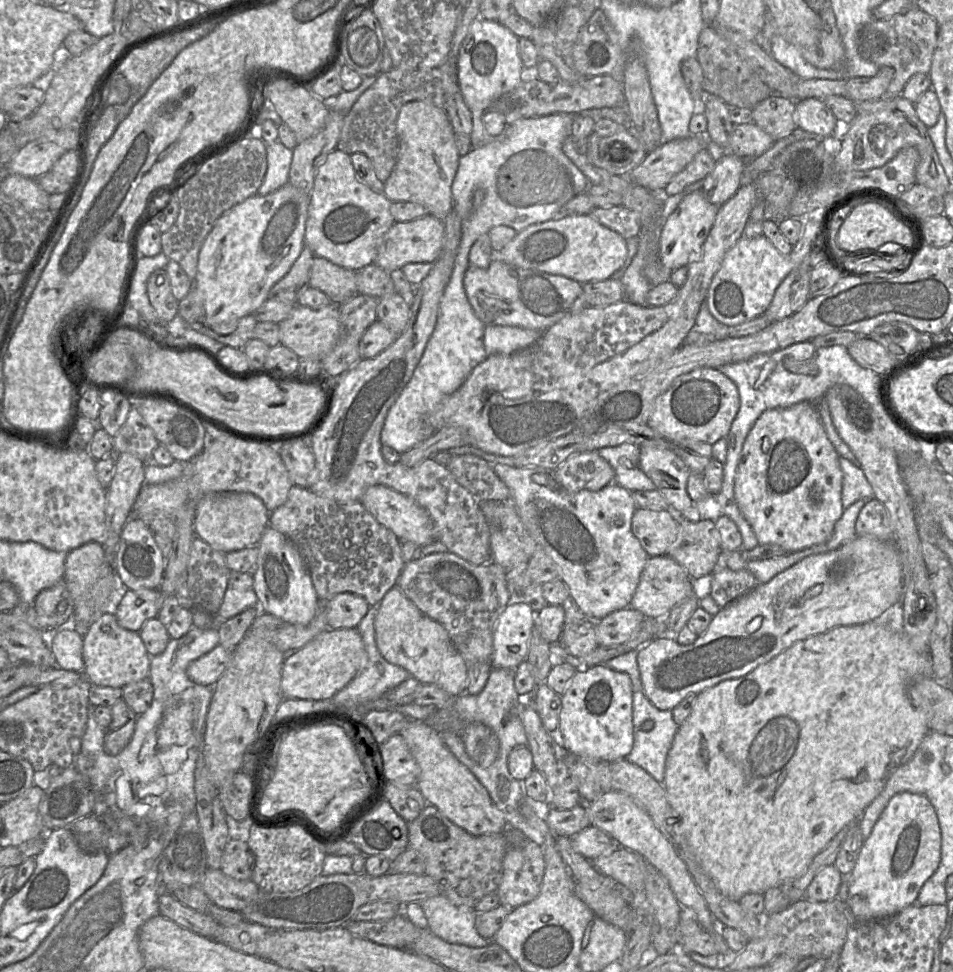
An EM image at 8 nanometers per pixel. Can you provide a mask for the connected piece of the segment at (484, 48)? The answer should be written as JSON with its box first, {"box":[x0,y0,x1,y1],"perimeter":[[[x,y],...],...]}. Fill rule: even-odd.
{"box":[457,19,523,148],"perimeter":[[[475,19],[462,42],[457,60],[458,85],[472,114],[472,148],[482,147],[494,139],[485,130],[483,116],[495,99],[522,82],[523,69],[519,37],[498,21]]]}

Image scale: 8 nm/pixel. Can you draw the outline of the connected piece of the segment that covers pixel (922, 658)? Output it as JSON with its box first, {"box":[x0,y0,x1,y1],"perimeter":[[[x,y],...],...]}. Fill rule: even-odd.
{"box":[662,621,932,902],"perimeter":[[[873,621],[859,625],[835,627],[823,634],[814,635],[804,640],[800,640],[771,659],[769,662],[756,667],[748,674],[738,678],[723,680],[697,694],[689,716],[680,726],[678,726],[678,730],[674,736],[674,740],[666,758],[664,781],[662,784],[665,789],[667,800],[676,813],[679,822],[683,826],[683,834],[688,845],[692,849],[692,853],[696,856],[705,872],[712,878],[722,894],[731,900],[739,902],[739,900],[746,894],[764,894],[769,888],[780,885],[785,881],[794,881],[807,870],[814,857],[826,847],[830,840],[832,840],[832,838],[842,828],[848,824],[855,825],[856,822],[858,823],[858,819],[863,814],[863,811],[883,790],[890,775],[914,756],[921,742],[930,731],[925,715],[923,712],[917,711],[908,697],[909,686],[918,678],[932,678],[932,662],[929,655],[929,646],[927,654],[919,654],[911,647],[902,632],[896,632],[886,624],[880,624]]]}

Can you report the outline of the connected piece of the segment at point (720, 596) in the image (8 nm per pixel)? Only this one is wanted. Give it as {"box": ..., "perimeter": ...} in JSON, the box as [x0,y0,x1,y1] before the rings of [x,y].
{"box":[709,568,757,608],"perimeter":[[[718,568],[709,577],[709,595],[720,608],[724,608],[757,585],[756,577],[747,569]]]}

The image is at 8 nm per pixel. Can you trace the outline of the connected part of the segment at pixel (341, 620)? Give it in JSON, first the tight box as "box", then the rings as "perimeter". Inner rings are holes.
{"box":[321,592,370,629],"perimeter":[[[349,592],[338,593],[330,600],[321,602],[331,629],[356,628],[370,608],[365,598]]]}

